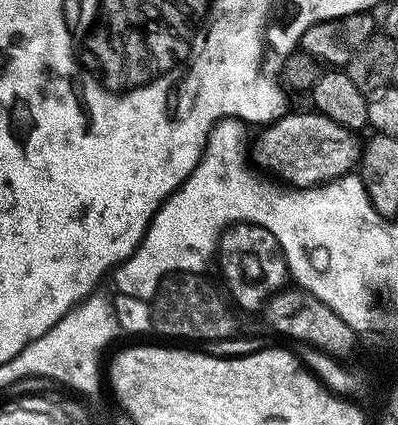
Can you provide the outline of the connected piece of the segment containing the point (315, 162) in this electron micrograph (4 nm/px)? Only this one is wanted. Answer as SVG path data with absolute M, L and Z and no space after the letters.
M286 112L277 122L270 122L264 127L265 130L261 135L256 135L255 141L251 146L251 158L254 163L257 162L265 170L270 170L277 178L282 178L286 182L284 184L289 188L312 188L314 186L322 186L324 182L333 182L337 178L341 178L344 174L350 173L358 165L362 147L357 146L354 133L345 130L339 124L335 124L333 120L327 116L316 112L308 112L309 114L293 114Z

